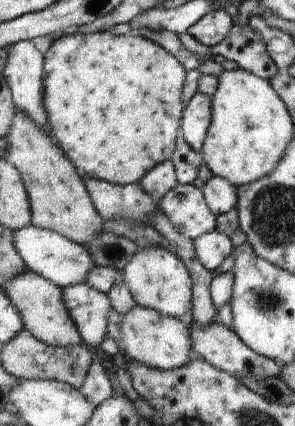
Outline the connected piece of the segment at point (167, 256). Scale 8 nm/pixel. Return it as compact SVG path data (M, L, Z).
M160 246L144 247L132 256L123 268L123 282L128 287L136 304L155 310L156 312L184 319L184 312L192 304L193 280L190 280L189 269L177 254Z

